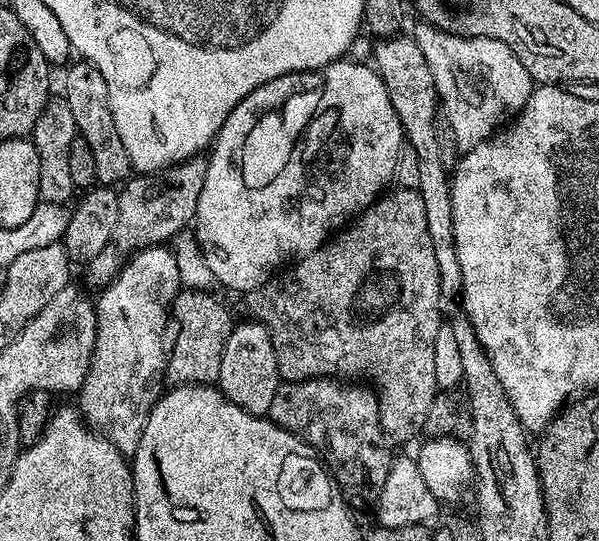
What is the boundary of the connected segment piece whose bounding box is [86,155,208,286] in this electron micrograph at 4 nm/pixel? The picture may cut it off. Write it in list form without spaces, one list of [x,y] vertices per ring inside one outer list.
[[[198,155],[191,156],[181,164],[172,164],[168,168],[163,168],[161,172],[136,174],[125,180],[118,192],[118,220],[115,223],[111,243],[105,246],[105,249],[97,257],[86,264],[89,282],[100,284],[99,286],[111,284],[112,279],[120,273],[125,260],[132,253],[139,252],[142,248],[167,245],[173,236],[185,231],[196,219],[198,197],[202,194],[202,182],[206,178],[207,169],[207,159],[203,155]]]

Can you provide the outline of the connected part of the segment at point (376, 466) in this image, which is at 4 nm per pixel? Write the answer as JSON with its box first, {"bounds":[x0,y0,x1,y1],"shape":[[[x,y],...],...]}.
{"bounds":[267,378,394,510],"shape":[[[335,378],[282,382],[274,394],[274,402],[270,402],[267,419],[303,440],[319,457],[328,469],[328,475],[332,477],[337,493],[344,497],[349,509],[357,510],[356,508],[364,508],[367,504],[368,507],[375,505],[394,456],[393,453],[388,453],[389,445],[384,431],[380,429],[380,404],[377,403],[376,393],[371,387],[360,382],[345,382]]]}

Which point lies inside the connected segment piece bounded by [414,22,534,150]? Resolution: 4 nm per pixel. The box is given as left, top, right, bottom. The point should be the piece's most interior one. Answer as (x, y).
(484, 82)

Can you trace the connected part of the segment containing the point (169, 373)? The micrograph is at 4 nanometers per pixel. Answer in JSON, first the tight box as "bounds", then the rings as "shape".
{"bounds":[164,290,234,386],"shape":[[[181,290],[177,292],[170,305],[170,320],[180,329],[176,337],[171,337],[170,347],[166,352],[164,375],[172,386],[182,384],[215,385],[218,370],[222,370],[222,350],[226,338],[232,333],[234,319],[228,308],[208,290]]]}

